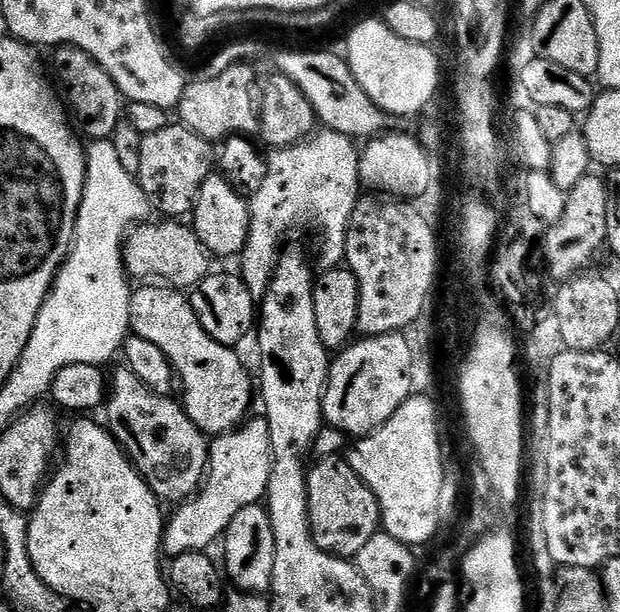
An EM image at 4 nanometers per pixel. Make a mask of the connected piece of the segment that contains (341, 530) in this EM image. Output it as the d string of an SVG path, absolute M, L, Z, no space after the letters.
M321 457L316 463L318 463L317 466L313 470L311 467L306 474L308 479L308 519L314 540L318 544L318 548L322 548L336 558L355 559L362 548L381 529L378 500L374 496L374 492L370 492L368 485L358 476L358 472L354 472L354 468L350 468L347 457Z

